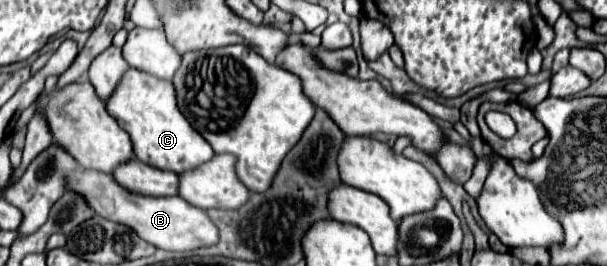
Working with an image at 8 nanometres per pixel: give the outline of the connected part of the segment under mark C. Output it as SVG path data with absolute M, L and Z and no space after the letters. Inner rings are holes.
M130 68L116 92L106 102L106 108L130 134L136 158L148 166L182 174L214 158L212 146L190 126L190 122L178 110L174 84L168 80L160 80L156 76L148 76L146 72Z

